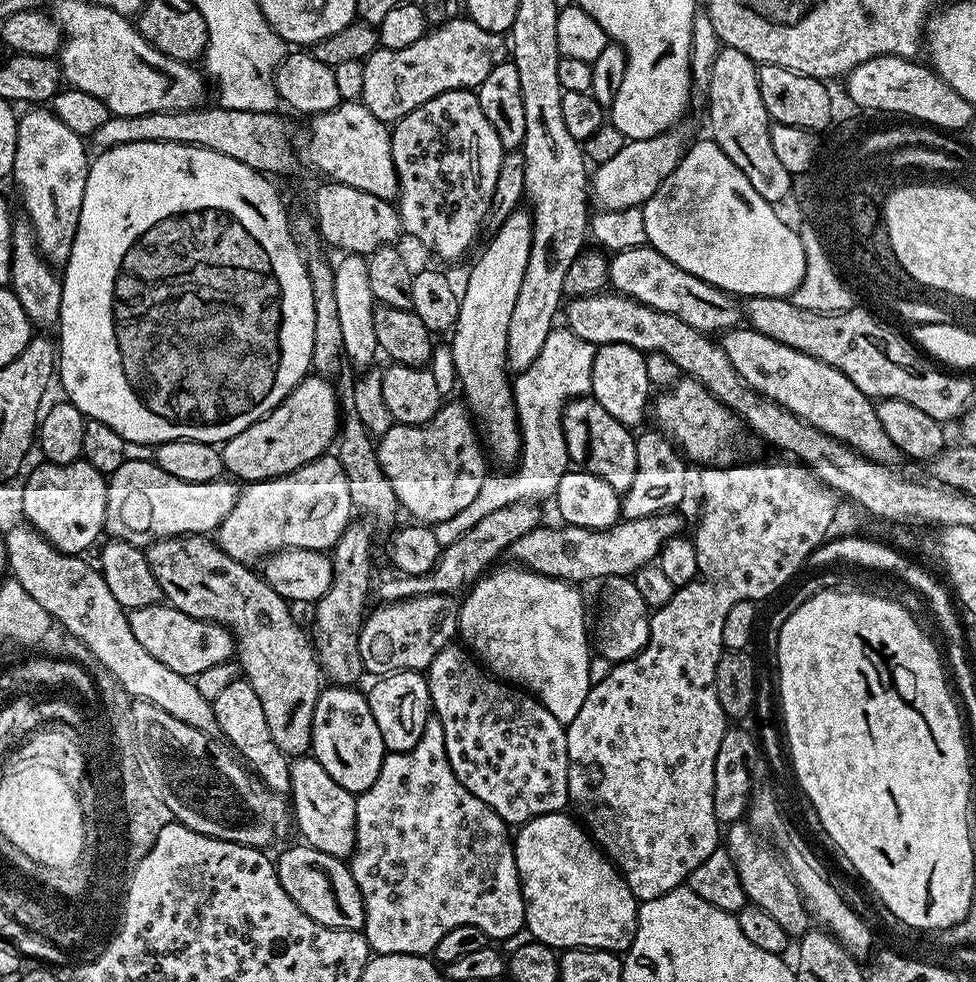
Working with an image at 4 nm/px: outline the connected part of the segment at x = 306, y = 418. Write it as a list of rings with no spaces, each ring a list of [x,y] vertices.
[[[315,374],[305,376],[274,411],[266,413],[261,420],[254,422],[246,430],[242,430],[242,434],[224,441],[220,453],[225,473],[240,482],[272,480],[276,476],[297,472],[302,465],[309,464],[312,460],[325,455],[333,447],[342,423],[342,407],[340,408],[339,402],[336,401],[336,392],[332,388],[335,387],[322,376]]]

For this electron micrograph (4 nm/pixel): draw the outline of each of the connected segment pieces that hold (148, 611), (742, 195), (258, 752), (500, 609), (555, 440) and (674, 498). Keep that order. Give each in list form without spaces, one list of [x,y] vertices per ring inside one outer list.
[[[167,602],[131,609],[128,621],[130,630],[134,630],[134,638],[138,638],[149,654],[170,666],[170,670],[189,678],[202,674],[202,670],[210,670],[210,666],[229,663],[236,650],[236,642],[227,628],[213,620],[190,618],[190,614],[182,614],[182,610]]]
[[[711,138],[700,140],[693,148],[691,145],[685,151],[684,157],[678,162],[678,166],[668,175],[666,182],[662,182],[662,186],[658,186],[658,190],[654,190],[654,194],[642,206],[642,209],[645,218],[645,238],[650,247],[658,250],[666,258],[670,258],[670,262],[674,262],[674,266],[682,266],[682,270],[702,278],[707,284],[713,284],[715,288],[720,288],[723,292],[727,292],[733,297],[783,296],[788,298],[798,290],[799,284],[803,280],[803,275],[806,274],[806,254],[803,253],[803,246],[799,240],[797,229],[792,224],[791,226],[788,225],[776,213],[777,209],[770,201],[762,198],[762,194],[758,194],[758,190],[754,190],[754,186],[750,186],[750,178],[746,178],[746,174],[742,174],[742,170],[738,170],[738,166],[734,166],[734,162],[730,162],[730,158],[726,158],[724,151]]]
[[[243,678],[234,679],[211,702],[219,735],[231,745],[235,755],[255,773],[260,783],[265,784],[271,792],[287,797],[292,790],[290,760],[282,750],[278,750],[278,746],[274,746],[274,738],[270,738],[270,726],[266,726],[266,714],[262,710],[258,694],[254,694],[254,686]]]
[[[523,566],[511,567],[497,567],[467,589],[468,597],[463,597],[460,606],[459,639],[497,680],[535,696],[560,724],[566,726],[574,722],[578,710],[582,710],[582,702],[586,702],[588,689],[592,687],[587,671],[593,653],[590,651],[590,624],[588,626],[584,621],[584,596],[575,583],[542,576]]]
[[[566,326],[553,327],[552,332],[546,338],[546,346],[542,346],[542,354],[534,361],[525,372],[519,373],[512,380],[512,397],[516,403],[516,420],[520,424],[520,459],[511,469],[509,476],[489,475],[484,481],[482,490],[478,490],[478,498],[466,506],[466,510],[459,512],[454,518],[435,525],[434,531],[441,546],[453,544],[462,534],[466,534],[486,514],[494,514],[494,510],[502,510],[514,502],[530,500],[544,502],[544,499],[555,497],[558,490],[558,482],[562,482],[562,474],[570,471],[570,461],[566,450],[566,434],[562,430],[562,418],[564,408],[570,400],[576,400],[579,396],[587,396],[592,390],[592,371],[594,370],[594,356],[596,348],[590,342],[578,338]]]
[[[651,431],[636,436],[635,453],[638,470],[634,474],[634,486],[621,497],[621,515],[627,520],[637,520],[673,511],[678,508],[677,505],[686,494],[687,463],[683,455],[662,432]]]

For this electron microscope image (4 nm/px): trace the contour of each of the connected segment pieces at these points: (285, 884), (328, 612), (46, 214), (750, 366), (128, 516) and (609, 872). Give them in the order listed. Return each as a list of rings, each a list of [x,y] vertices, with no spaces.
[[[296,842],[275,861],[276,876],[280,879],[282,890],[290,894],[290,898],[307,914],[327,928],[341,928],[358,932],[364,926],[364,903],[362,894],[352,877],[351,867],[345,861],[334,858],[330,854],[322,854],[322,850],[314,850],[310,845]]]
[[[353,519],[352,523],[346,526],[342,538],[338,538],[336,545],[330,549],[332,565],[334,566],[334,578],[330,582],[330,590],[321,600],[316,601],[314,611],[316,611],[316,636],[314,632],[314,651],[316,659],[320,661],[320,667],[323,675],[328,676],[329,681],[335,682],[340,686],[352,686],[357,682],[356,679],[362,676],[362,665],[360,662],[360,651],[358,650],[358,629],[364,623],[366,607],[364,603],[368,600],[368,591],[373,591],[374,580],[372,584],[372,535],[374,529],[371,523],[363,519]]]
[[[32,106],[28,112],[16,121],[18,126],[18,146],[14,146],[14,166],[12,167],[11,179],[16,180],[20,187],[20,200],[24,203],[23,215],[26,217],[32,229],[36,232],[36,241],[40,252],[53,266],[63,266],[68,263],[70,250],[74,246],[74,238],[78,230],[78,222],[82,214],[82,194],[86,194],[86,178],[90,155],[84,149],[85,137],[74,134],[62,118],[52,113],[51,107]]]
[[[737,326],[723,333],[718,343],[724,349],[726,358],[730,358],[734,370],[738,370],[740,377],[758,394],[778,402],[778,406],[790,410],[790,414],[802,418],[810,426],[825,432],[827,436],[841,440],[849,448],[855,448],[866,459],[887,466],[896,464],[895,460],[898,460],[896,447],[894,442],[890,442],[890,434],[882,430],[882,422],[878,422],[875,403],[866,394],[862,394],[862,390],[858,390],[858,386],[854,386],[854,382],[850,382],[850,378],[846,378],[842,370],[834,370],[834,366],[826,366],[826,362],[810,354],[802,354],[802,350],[794,350],[794,346],[774,342],[774,338],[766,338],[766,334],[747,326]]]
[[[152,460],[122,462],[118,470],[107,477],[106,522],[104,532],[113,540],[130,542],[134,546],[147,549],[156,540],[165,540],[171,536],[202,536],[215,533],[216,528],[234,510],[238,488],[231,479],[221,478],[210,482],[182,482],[174,474],[166,474]]]
[[[567,811],[542,814],[519,825],[514,836],[520,889],[524,895],[524,923],[537,944],[557,950],[593,948],[623,954],[634,942],[638,901],[619,868],[600,851],[595,840]]]

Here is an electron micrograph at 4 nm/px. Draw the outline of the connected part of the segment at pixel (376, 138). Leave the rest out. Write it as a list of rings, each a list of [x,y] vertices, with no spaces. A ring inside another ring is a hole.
[[[342,102],[334,110],[323,112],[307,121],[308,137],[304,140],[302,156],[308,159],[312,168],[317,168],[329,181],[346,186],[354,186],[354,190],[366,190],[366,194],[374,194],[374,198],[395,201],[400,194],[398,174],[394,170],[394,154],[392,153],[392,133],[389,125],[383,120],[374,118],[370,110],[362,102]]]

